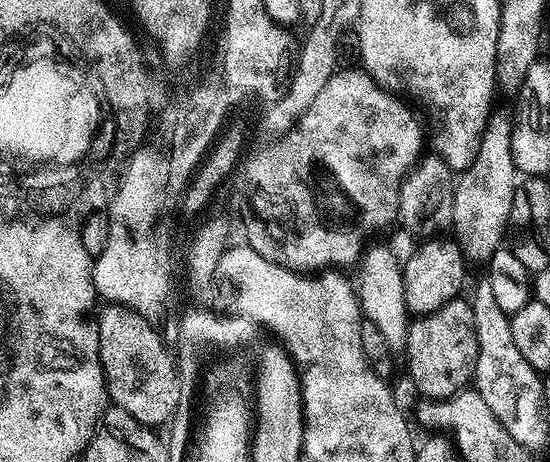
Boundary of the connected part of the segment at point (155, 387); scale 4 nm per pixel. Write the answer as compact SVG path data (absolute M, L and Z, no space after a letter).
M117 302L107 307L99 320L97 316L97 327L99 361L110 403L137 418L137 422L144 426L166 425L177 408L177 394L180 393L179 364L173 359L172 349L167 349L158 330L137 313L140 311Z

